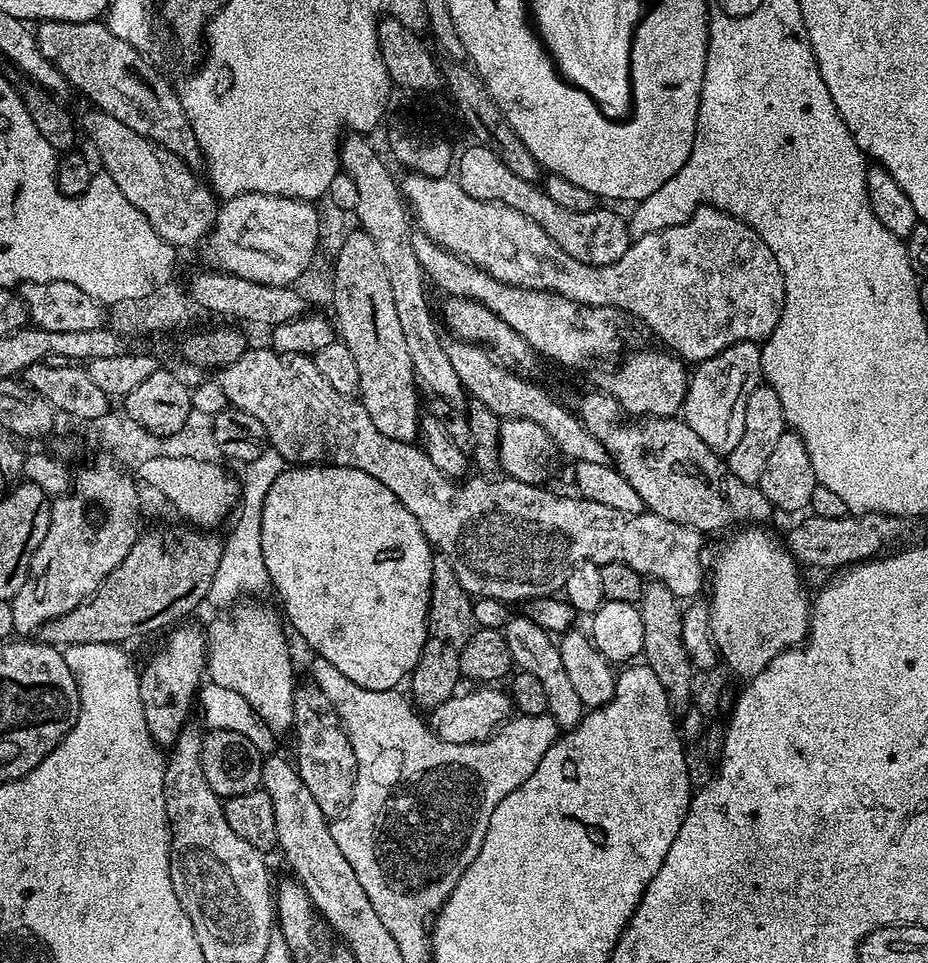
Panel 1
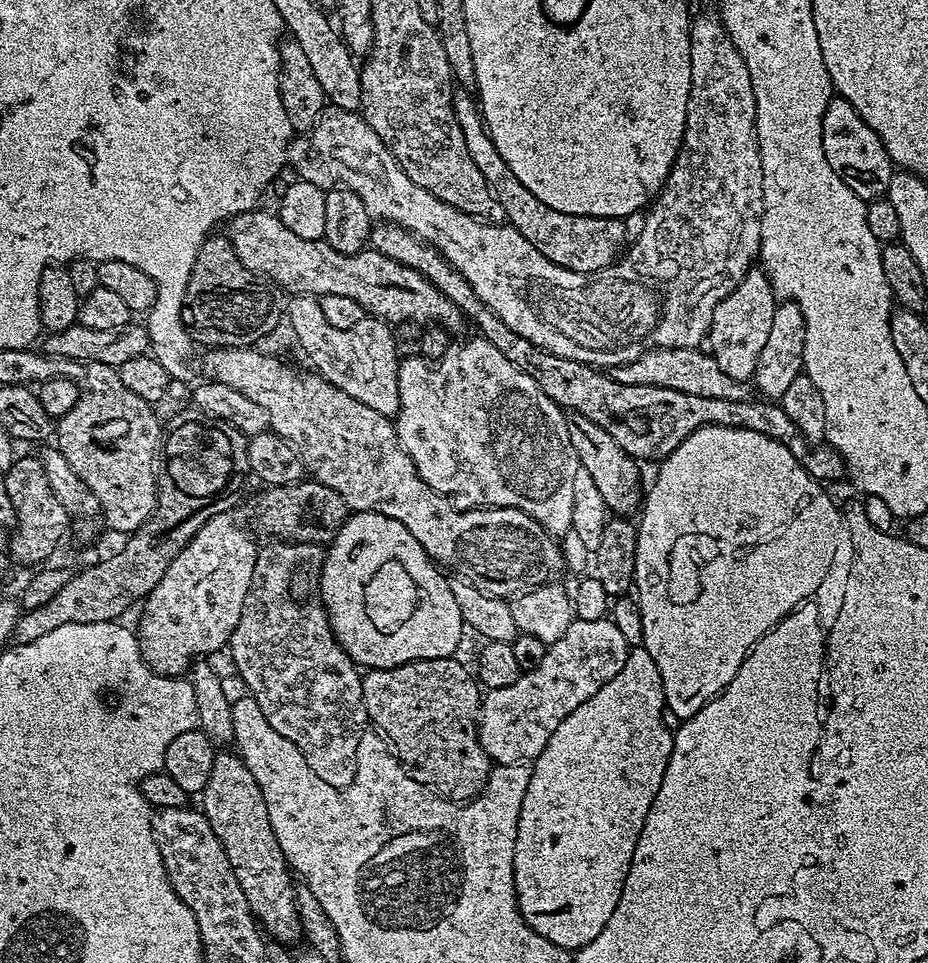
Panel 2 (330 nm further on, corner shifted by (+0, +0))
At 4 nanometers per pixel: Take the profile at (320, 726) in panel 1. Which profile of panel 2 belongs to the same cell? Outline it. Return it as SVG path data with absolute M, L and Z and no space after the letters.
M268 542L265 548L263 545L256 554L254 578L250 578L250 590L242 602L238 626L232 631L230 649L236 663L234 672L245 680L249 693L258 706L262 706L266 722L270 722L282 738L290 738L290 742L298 746L306 758L306 766L310 766L322 782L342 789L354 782L355 754L369 719L364 708L361 673L333 636L320 598L320 568L325 555L325 549L319 544Z

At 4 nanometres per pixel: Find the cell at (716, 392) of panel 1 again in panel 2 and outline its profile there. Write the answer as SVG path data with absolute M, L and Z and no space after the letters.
M753 266L747 274L734 286L734 290L712 312L712 327L708 329L707 339L712 340L710 355L716 359L718 366L722 366L722 374L741 382L748 382L756 375L758 366L758 354L762 354L762 346L766 346L766 337L770 334L770 322L774 322L774 310L778 303L776 291L768 276L759 267Z

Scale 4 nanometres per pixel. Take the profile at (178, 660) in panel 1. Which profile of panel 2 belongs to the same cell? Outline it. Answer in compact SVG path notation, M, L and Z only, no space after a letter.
M219 512L197 527L174 562L170 562L166 574L162 574L162 582L158 582L147 600L143 601L144 613L140 616L138 639L140 656L151 672L160 676L183 677L198 658L208 658L211 652L218 651L223 644L225 647L231 641L234 626L238 626L238 618L242 614L242 602L250 590L250 578L254 578L258 544L236 526L228 514Z

